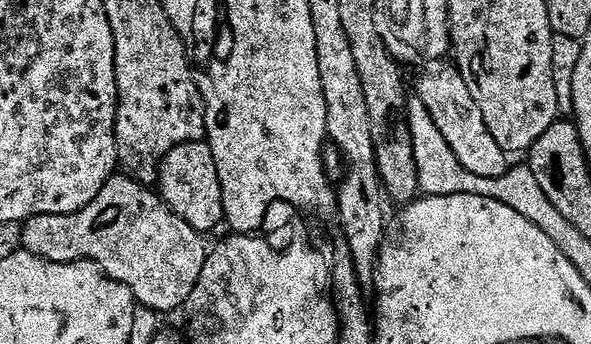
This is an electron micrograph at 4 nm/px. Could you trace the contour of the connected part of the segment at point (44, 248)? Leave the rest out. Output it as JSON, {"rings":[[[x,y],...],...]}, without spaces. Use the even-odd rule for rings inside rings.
{"rings":[[[113,175],[112,178],[106,183],[106,187],[102,187],[102,191],[98,191],[98,199],[94,199],[94,203],[90,203],[82,211],[77,213],[67,213],[67,215],[38,215],[37,217],[31,217],[26,222],[23,222],[22,229],[24,234],[21,235],[20,241],[22,244],[23,252],[30,255],[38,255],[42,259],[47,261],[53,261],[54,263],[74,263],[75,261],[94,261],[96,264],[101,265],[110,279],[120,281],[126,287],[130,287],[130,291],[136,296],[137,302],[141,306],[153,309],[159,315],[165,315],[165,313],[172,313],[175,309],[183,310],[187,306],[190,299],[190,291],[194,291],[194,287],[198,283],[198,275],[202,275],[202,267],[206,263],[209,250],[204,249],[205,238],[194,227],[190,227],[190,223],[186,223],[186,219],[182,219],[175,211],[165,203],[164,198],[160,196],[159,192],[153,191],[149,186],[140,185],[134,180],[134,178],[127,175]]]}

